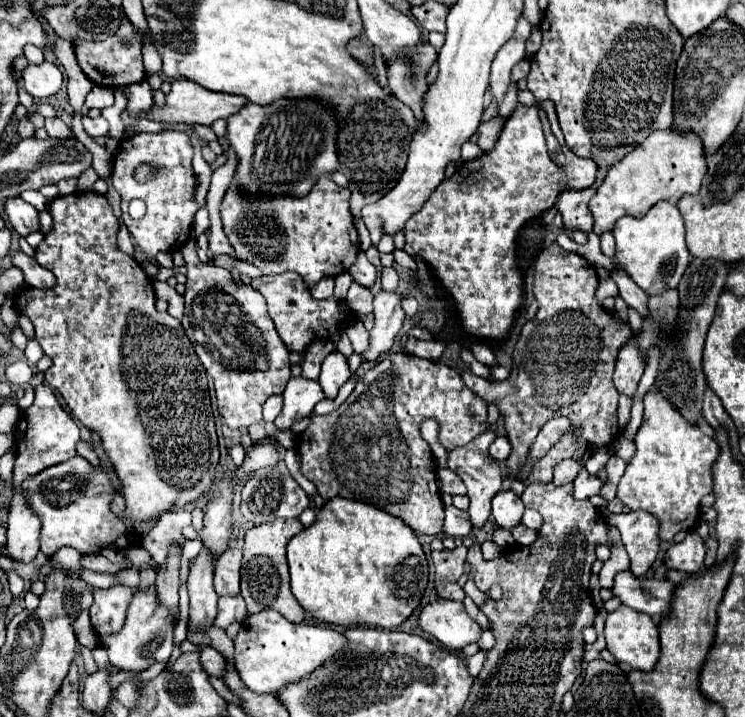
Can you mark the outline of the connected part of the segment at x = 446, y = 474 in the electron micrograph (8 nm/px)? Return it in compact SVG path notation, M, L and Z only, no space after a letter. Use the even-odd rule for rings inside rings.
M439 469L437 475L439 475L439 485L441 485L443 493L451 493L451 495L465 495L467 493L467 487L461 481L461 477L457 477L451 469Z

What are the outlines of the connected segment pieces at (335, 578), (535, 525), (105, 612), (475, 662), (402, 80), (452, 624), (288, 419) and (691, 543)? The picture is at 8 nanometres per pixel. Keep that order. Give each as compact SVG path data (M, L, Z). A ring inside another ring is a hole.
M341 497L327 501L325 507L317 513L317 521L289 541L287 563L291 571L291 591L299 605L311 613L315 621L341 627L395 629L403 625L417 609L429 575L427 557L417 541L415 531L409 525L389 513L377 511L377 507ZM401 569L413 569L409 579L417 575L415 581L409 581L405 575L401 575Z
M527 509L527 511L523 513L523 519L521 519L521 523L523 523L525 527L529 527L529 529L537 531L537 529L541 527L541 515L539 515L537 511L533 511L533 509Z
M115 585L109 589L95 589L93 605L91 605L91 623L99 637L115 635L125 625L127 607L133 599L135 591L125 585Z
M479 651L479 653L475 653L473 657L469 657L469 659L467 659L467 667L469 667L469 673L471 673L473 677L477 677L477 675L479 675L479 671L483 669L485 657L487 657L487 651Z
M429 41L421 43L421 55L417 55L417 63L413 67L405 67L405 63L395 63L393 67L387 69L389 77L389 89L391 93L403 101L407 107L413 109L415 119L423 121L423 95L427 91L427 81L425 75L431 67L431 63L437 59L437 51L429 45Z
M437 599L435 603L429 603L419 615L419 625L447 649L463 649L469 643L477 643L483 633L461 601Z
M303 375L291 377L285 391L283 391L285 407L283 413L277 417L275 425L279 429L289 429L295 419L301 419L313 411L313 407L325 399L325 393L321 391L319 381L307 379Z
M687 533L681 543L675 543L665 553L665 565L669 569L679 569L687 573L697 573L703 567L705 547L697 533Z

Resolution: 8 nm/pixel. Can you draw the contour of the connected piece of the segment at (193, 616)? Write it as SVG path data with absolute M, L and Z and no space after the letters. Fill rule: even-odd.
M207 547L193 559L189 569L189 629L203 629L213 625L217 615L217 593L213 589L213 561L215 555Z

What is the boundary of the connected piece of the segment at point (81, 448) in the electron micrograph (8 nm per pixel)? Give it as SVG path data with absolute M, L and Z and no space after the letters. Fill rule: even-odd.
M80 439L76 445L76 449L77 454L87 459L94 467L97 468L100 465L99 458L94 452L94 449L91 444Z

